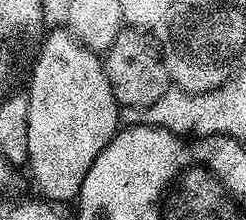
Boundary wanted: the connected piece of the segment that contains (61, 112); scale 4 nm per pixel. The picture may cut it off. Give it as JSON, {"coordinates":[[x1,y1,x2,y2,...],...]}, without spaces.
{"coordinates":[[65,28,54,30,42,42,42,47,38,50,38,55,34,58,34,67,30,70,30,87,28,87,30,103,28,104,28,174,32,179,36,190,39,190,43,199,49,200,51,203,59,204,58,202,73,203,78,197,80,188,84,184,84,176,88,176,88,168,92,166,96,160,96,156,100,156,100,152,107,144,109,144,114,135,120,129,120,107,116,96,112,96,112,84,108,84,108,76,103,59,99,57,95,51,90,50,84,44,80,44,80,40,76,40,74,35]]}

